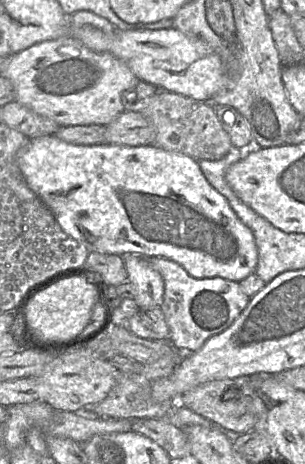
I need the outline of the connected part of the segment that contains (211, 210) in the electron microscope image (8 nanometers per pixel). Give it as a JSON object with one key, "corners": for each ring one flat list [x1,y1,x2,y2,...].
{"corners":[[55,135,30,138,17,154,18,166,30,189,53,212,62,229,80,241,89,251,103,254,137,254,138,256,160,256,181,265,196,279,219,277,239,282,255,273,258,264,258,249,251,229,246,226,231,208,228,200,213,188,203,175,199,163,182,153,166,151,156,145,125,146,115,144,76,145,65,142]]}

